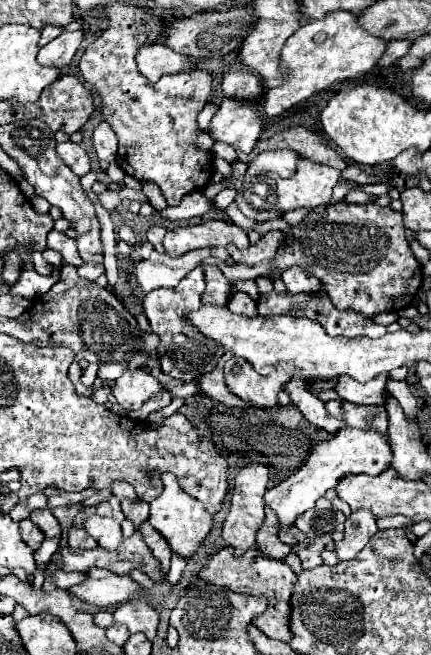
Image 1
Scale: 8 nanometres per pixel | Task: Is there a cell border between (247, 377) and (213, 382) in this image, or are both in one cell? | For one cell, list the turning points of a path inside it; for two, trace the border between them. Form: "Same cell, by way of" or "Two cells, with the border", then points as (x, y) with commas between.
Two cells, with the border (235, 357), (225, 362), (225, 382), (231, 392), (234, 392), (241, 400), (251, 403), (252, 407)

